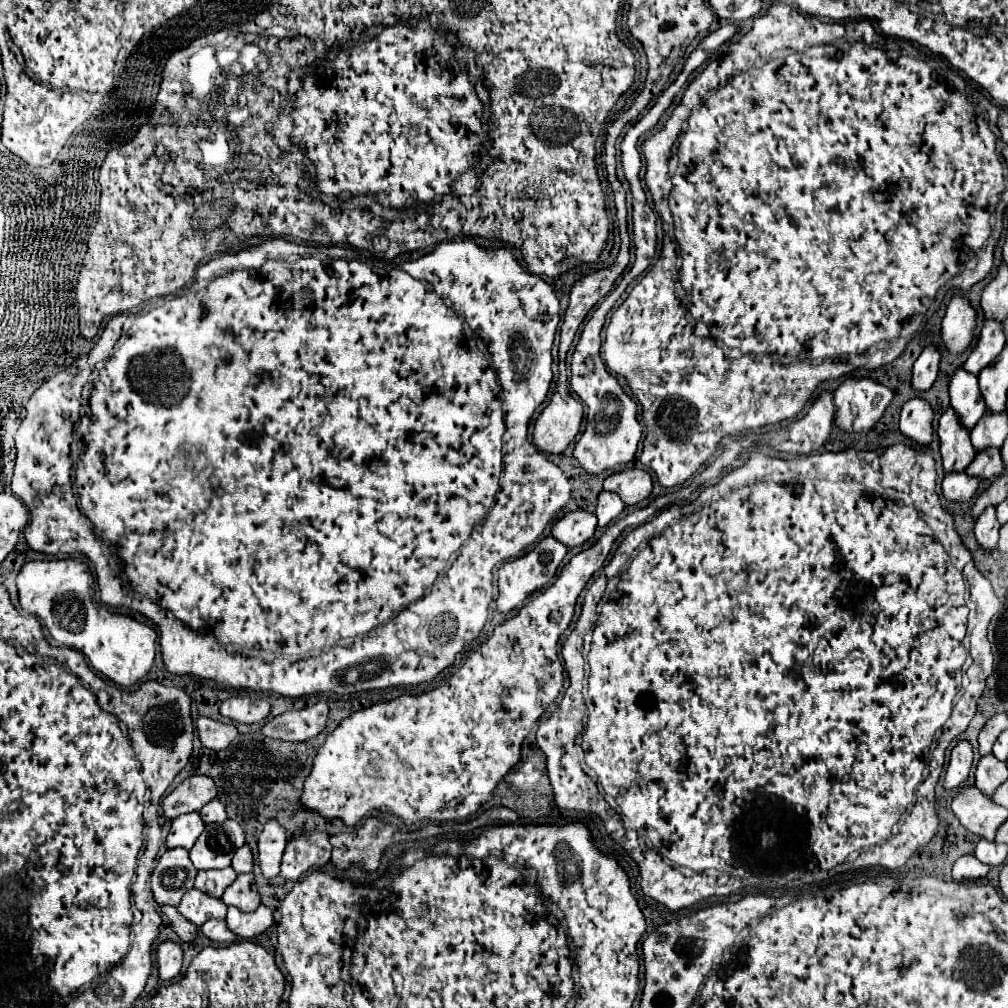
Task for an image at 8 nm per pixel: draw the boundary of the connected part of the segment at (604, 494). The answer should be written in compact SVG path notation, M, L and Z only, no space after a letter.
M601 491L597 497L597 509L595 509L595 515L599 519L599 529L605 529L613 519L619 517L619 513L623 509L625 509L625 505L619 499L619 495L615 495L611 491Z

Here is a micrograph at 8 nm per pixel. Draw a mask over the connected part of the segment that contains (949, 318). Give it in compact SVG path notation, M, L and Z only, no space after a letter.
M953 293L947 305L947 313L943 317L943 327L941 327L943 345L953 355L963 353L973 341L975 323L977 323L977 313L971 307L969 299L963 293Z

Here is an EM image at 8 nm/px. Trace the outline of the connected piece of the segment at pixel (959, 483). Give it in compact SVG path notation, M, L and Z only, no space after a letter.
M961 471L961 473L945 473L943 495L949 501L969 501L975 495L977 485L979 485L979 479L967 475L965 471Z

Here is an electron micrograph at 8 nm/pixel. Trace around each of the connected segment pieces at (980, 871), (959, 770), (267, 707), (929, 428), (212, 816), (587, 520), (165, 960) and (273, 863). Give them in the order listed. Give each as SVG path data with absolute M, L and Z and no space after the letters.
M961 855L955 865L953 865L953 879L955 881L971 881L971 879L981 879L987 875L991 867L981 863L975 855Z
M959 739L951 749L949 765L945 769L945 789L957 789L967 781L973 763L973 747L969 741Z
M231 697L221 705L221 713L237 723L259 723L271 711L271 703L257 699L255 703L249 697Z
M913 397L901 409L899 429L905 437L911 437L915 443L927 445L931 443L933 435L933 417L933 407L925 399Z
M213 799L211 803L207 803L203 809L201 809L201 817L205 823L221 823L227 819L227 811L225 811L225 805L219 801L219 799Z
M583 509L569 511L551 525L551 535L561 541L565 547L581 547L587 539L593 537L597 529L597 519L593 513Z
M165 941L157 947L157 963L159 963L159 977L161 981L173 981L183 963L183 949L179 943Z
M269 819L259 835L259 865L265 877L279 875L287 833L277 819Z

